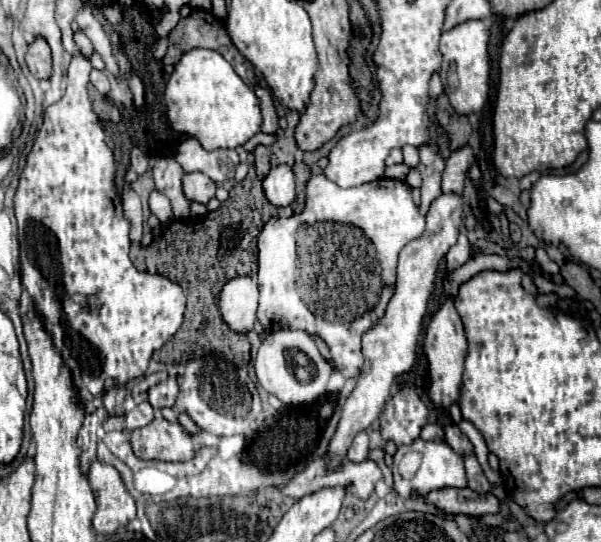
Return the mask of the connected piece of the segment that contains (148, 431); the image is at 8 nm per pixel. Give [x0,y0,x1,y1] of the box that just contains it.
[131,411,195,461]

